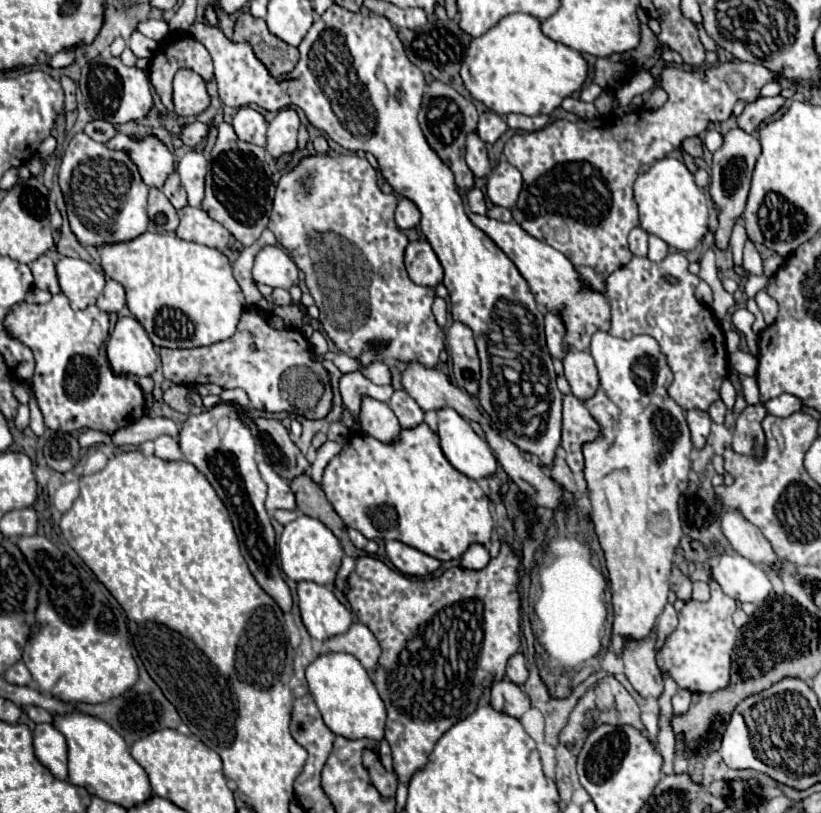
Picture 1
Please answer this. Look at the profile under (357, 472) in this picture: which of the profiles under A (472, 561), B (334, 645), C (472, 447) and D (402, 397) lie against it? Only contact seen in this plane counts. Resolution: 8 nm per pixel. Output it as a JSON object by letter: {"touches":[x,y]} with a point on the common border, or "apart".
{"A":{"touches":[469,546]},"B":"apart","C":{"touches":[449,461]},"D":{"touches":[413,426]}}

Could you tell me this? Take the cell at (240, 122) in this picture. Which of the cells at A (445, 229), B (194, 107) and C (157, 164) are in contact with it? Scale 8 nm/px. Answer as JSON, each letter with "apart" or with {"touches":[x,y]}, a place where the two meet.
{"A":{"touches":[241,107]},"B":"apart","C":"apart"}

